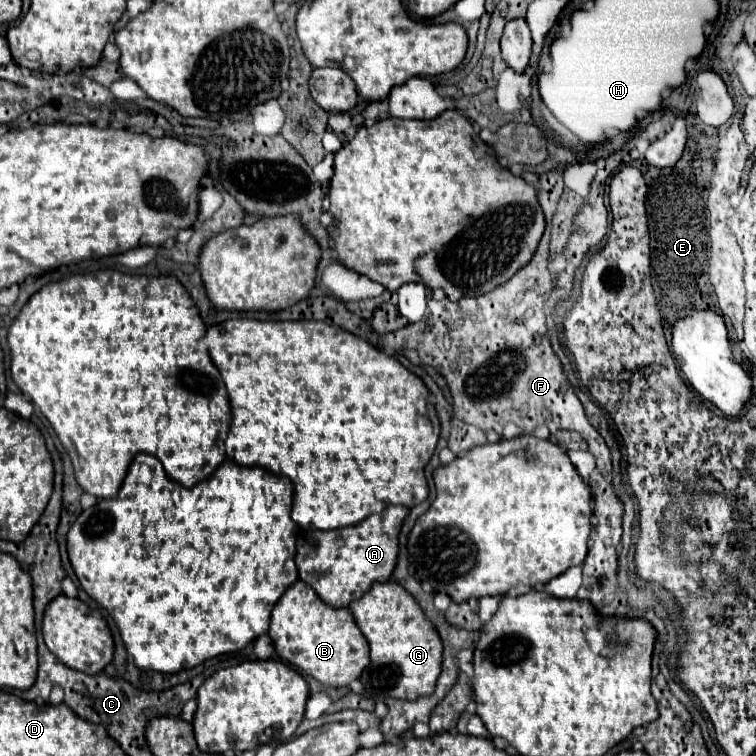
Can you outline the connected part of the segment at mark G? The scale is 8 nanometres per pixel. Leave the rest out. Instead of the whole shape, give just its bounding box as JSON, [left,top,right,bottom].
[349,583,441,699]

